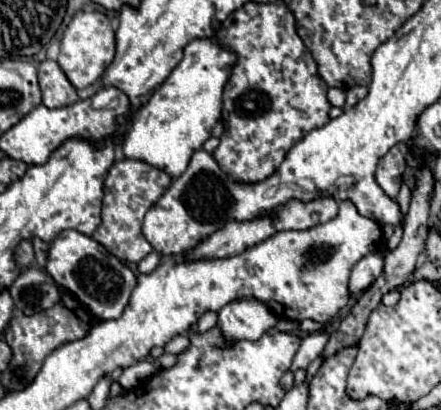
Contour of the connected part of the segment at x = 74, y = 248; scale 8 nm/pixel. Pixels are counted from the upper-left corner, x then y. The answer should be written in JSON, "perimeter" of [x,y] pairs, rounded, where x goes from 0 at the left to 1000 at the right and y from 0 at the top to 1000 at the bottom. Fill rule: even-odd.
{"perimeter":[[[138,563],[134,578],[116,593],[107,661],[129,685],[129,695],[170,715],[220,778],[274,773],[283,744],[293,739],[297,705],[306,695],[306,666],[288,646],[279,646],[211,578],[197,578],[175,563]],[[220,700],[224,700],[224,729],[220,729]]]}

